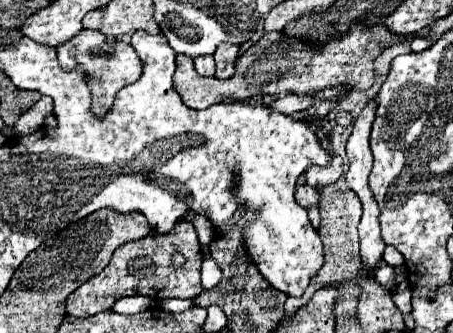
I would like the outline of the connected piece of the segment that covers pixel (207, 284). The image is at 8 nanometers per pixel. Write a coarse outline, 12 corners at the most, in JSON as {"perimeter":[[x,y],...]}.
{"perimeter":[[203,261],[201,281],[211,289],[219,281],[219,267],[215,261]]}

